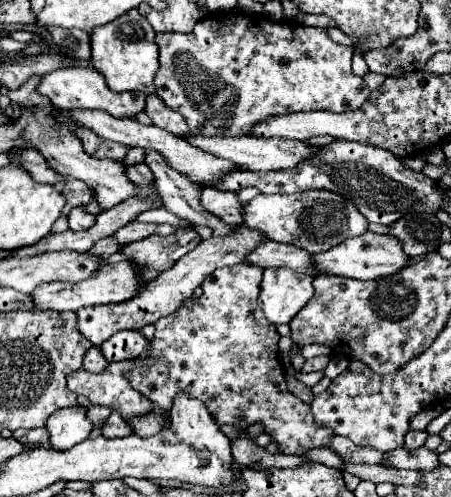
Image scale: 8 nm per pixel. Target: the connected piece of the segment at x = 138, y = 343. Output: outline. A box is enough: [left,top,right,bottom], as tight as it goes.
[100,331,150,361]

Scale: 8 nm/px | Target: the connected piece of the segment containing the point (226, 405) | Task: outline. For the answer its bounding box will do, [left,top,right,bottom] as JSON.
[126,263,334,455]

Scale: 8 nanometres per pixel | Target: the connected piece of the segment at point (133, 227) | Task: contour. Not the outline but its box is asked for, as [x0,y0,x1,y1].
[114,221,156,245]

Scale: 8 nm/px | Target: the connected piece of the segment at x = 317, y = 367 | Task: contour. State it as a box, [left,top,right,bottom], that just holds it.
[302,355,330,373]

